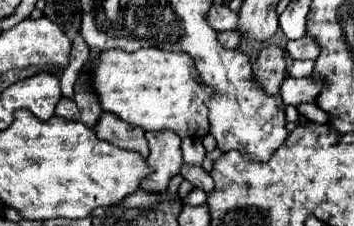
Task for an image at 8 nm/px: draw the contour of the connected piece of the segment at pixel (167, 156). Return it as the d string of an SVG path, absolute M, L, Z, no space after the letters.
M159 131L159 133L145 133L149 141L149 157L147 163L153 167L153 173L141 181L141 189L157 193L165 191L169 181L179 175L179 169L183 167L181 159L181 139L171 131Z

